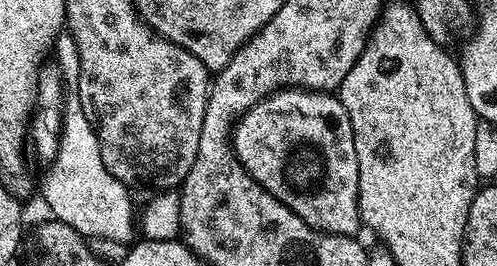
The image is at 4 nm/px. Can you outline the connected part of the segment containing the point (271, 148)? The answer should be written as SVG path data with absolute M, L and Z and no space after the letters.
M284 88L269 98L257 103L255 107L248 110L242 118L239 119L234 131L233 141L235 144L235 155L241 160L241 164L267 189L270 194L281 204L291 207L291 210L301 220L309 223L314 230L323 230L327 234L346 234L348 236L358 235L361 230L361 219L359 217L359 173L357 172L357 148L353 144L353 128L345 108L340 104L338 97L331 92L312 92L309 90L300 90L298 88Z

